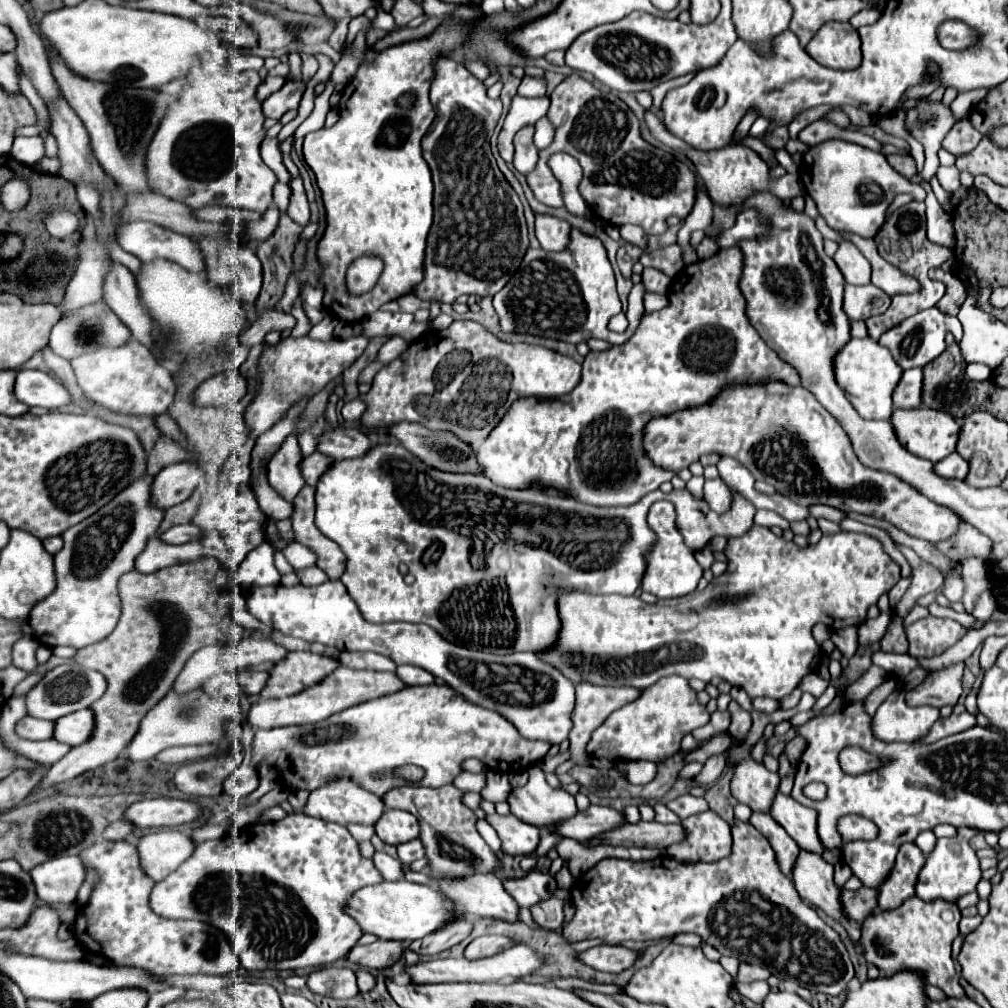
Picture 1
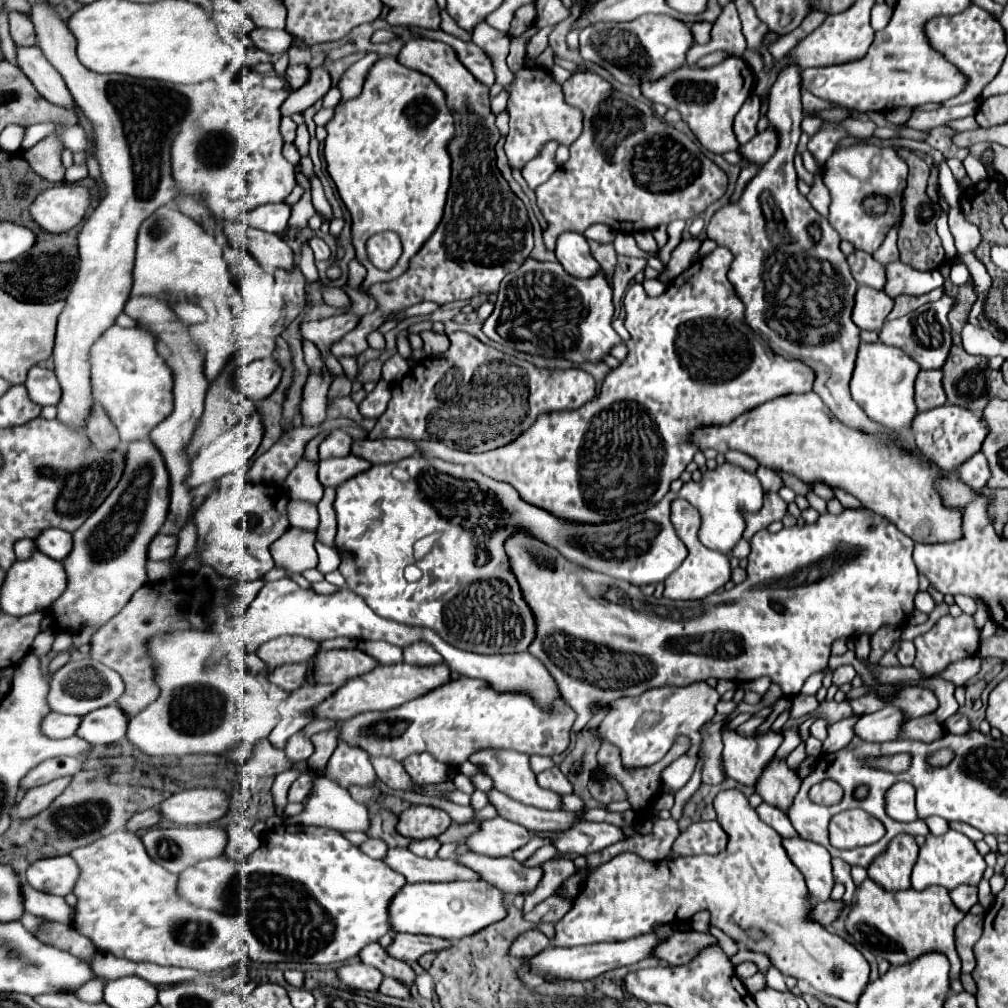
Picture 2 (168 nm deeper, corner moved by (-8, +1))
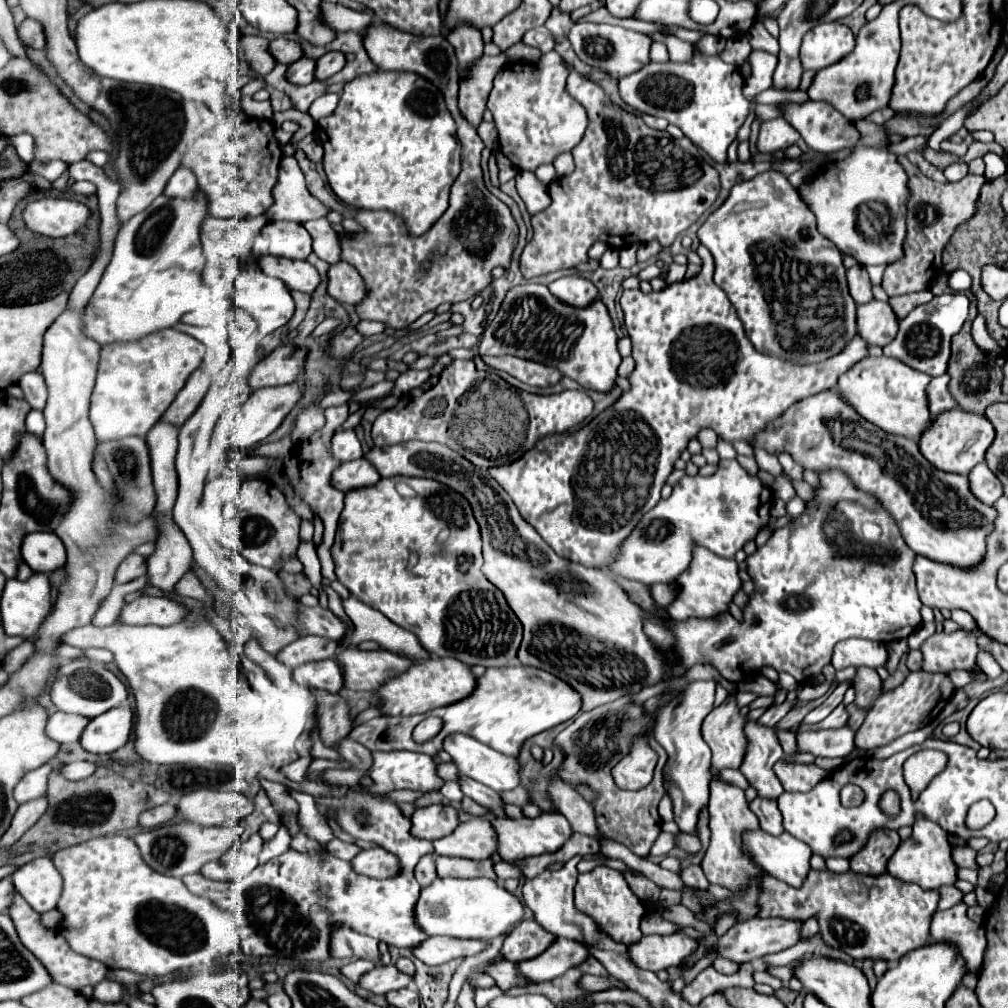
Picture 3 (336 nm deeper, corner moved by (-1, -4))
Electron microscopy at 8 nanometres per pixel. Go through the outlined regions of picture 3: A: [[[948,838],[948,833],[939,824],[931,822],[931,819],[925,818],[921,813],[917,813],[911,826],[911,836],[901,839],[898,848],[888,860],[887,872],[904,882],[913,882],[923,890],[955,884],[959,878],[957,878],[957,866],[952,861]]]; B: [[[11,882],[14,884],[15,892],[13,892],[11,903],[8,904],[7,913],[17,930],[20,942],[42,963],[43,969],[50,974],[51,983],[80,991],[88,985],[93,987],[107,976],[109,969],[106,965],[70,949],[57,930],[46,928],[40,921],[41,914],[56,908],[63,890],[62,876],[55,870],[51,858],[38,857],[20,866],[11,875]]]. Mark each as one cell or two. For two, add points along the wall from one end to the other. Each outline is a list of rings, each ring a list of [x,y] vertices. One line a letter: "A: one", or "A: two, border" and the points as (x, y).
A: one
B: two, border (15, 891), (27, 903), (40, 914)

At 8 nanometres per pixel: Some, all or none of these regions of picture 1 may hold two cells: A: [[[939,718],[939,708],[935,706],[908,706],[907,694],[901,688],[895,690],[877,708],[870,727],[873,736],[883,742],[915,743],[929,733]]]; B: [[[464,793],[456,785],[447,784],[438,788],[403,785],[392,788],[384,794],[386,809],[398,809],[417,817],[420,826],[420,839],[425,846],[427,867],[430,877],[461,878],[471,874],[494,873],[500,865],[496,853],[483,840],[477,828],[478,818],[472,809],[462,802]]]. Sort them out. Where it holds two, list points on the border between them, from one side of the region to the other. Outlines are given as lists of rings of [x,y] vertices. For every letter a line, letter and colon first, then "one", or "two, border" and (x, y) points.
A: one
B: one

